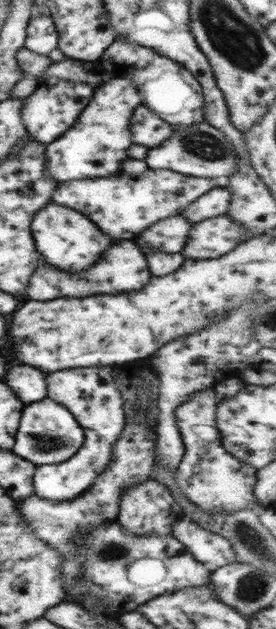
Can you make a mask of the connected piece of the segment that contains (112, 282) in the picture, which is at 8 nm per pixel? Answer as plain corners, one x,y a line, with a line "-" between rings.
119,241
111,249
107,249
97,265
93,269
83,271
83,273
65,273
61,269
53,269
49,265
37,267
37,271
31,275
31,281
27,286
27,297
35,301
51,301
59,297
78,297
83,299
87,295
119,295
119,293
129,293
133,290
143,289
152,274
148,269
148,261
141,253
141,250
133,241

